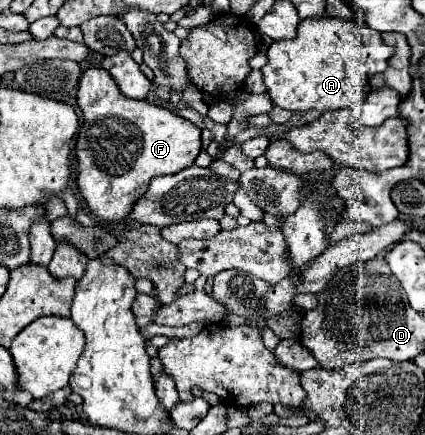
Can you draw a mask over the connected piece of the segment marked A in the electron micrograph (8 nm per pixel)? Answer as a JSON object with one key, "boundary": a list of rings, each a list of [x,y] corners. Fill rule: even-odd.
{"boundary":[[[336,17],[324,19],[304,19],[298,25],[298,37],[292,41],[274,41],[268,51],[268,63],[262,67],[264,85],[274,105],[290,111],[330,111],[356,107],[368,95],[368,79],[376,73],[382,73],[388,67],[388,57],[394,53],[394,47],[388,47],[378,31],[372,31],[368,25],[358,25],[354,21],[344,21]]]}

